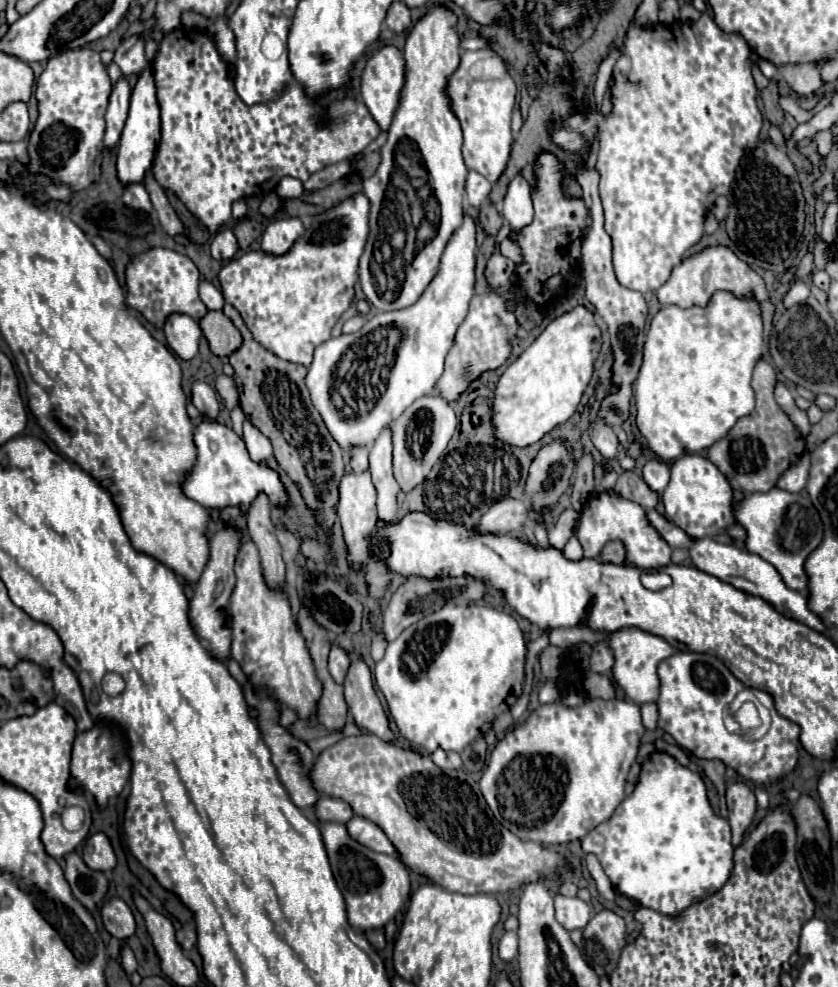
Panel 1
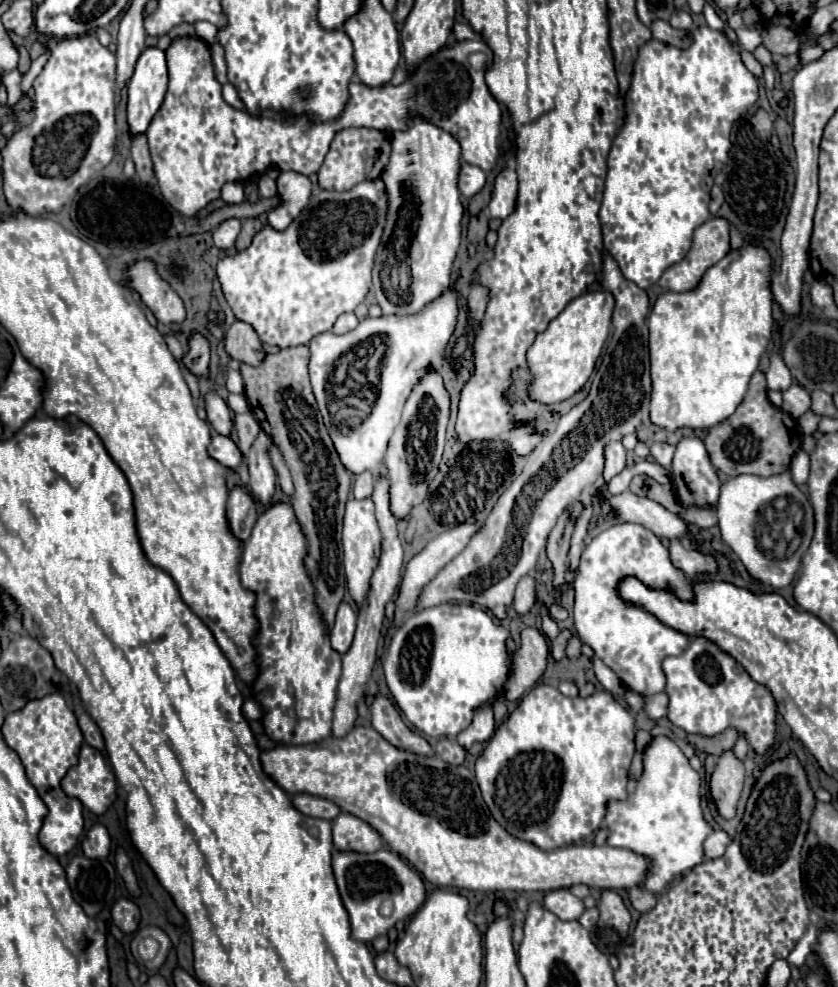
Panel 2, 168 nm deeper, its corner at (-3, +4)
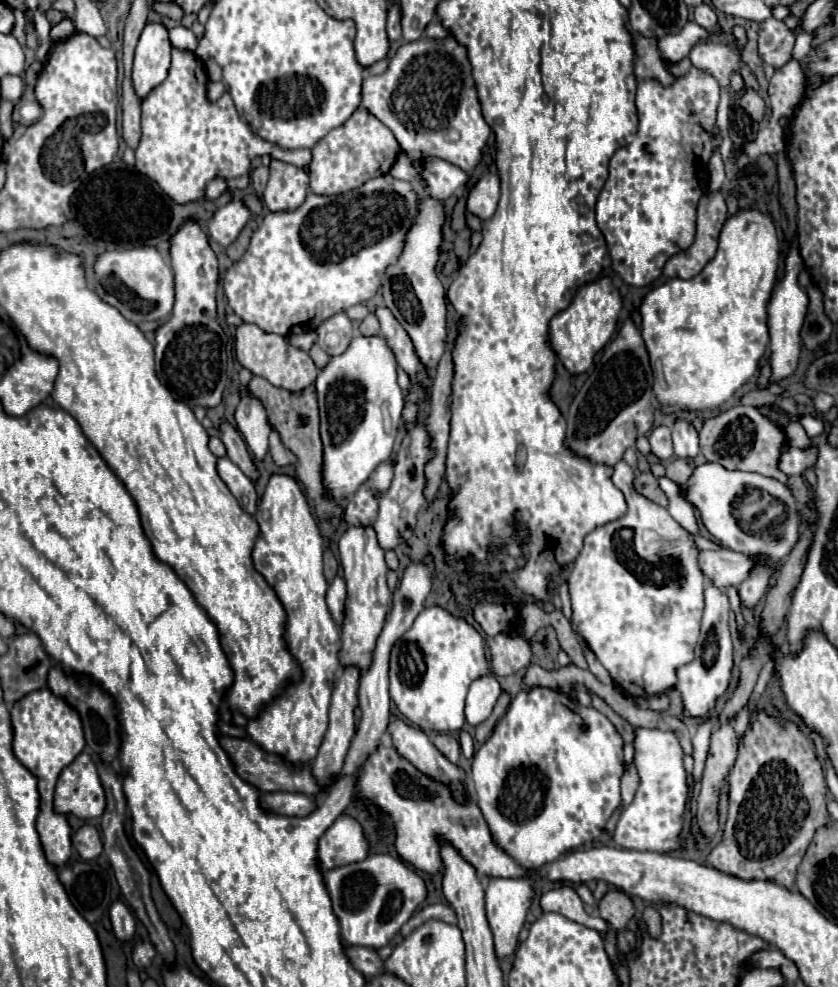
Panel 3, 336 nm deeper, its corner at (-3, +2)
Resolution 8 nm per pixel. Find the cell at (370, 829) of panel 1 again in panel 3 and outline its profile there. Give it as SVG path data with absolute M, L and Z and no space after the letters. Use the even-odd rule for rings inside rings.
M343 814L319 840L319 868L331 870L351 862L365 860L369 854L369 842L361 824Z

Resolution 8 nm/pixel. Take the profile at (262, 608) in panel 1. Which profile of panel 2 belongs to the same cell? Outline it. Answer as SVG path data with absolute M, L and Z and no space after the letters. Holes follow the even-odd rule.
M287 502L269 504L245 542L241 582L257 594L259 676L253 698L263 710L265 734L279 744L301 746L331 736L331 720L341 676L341 654L329 646L329 628L315 604L315 588L305 568L307 538Z

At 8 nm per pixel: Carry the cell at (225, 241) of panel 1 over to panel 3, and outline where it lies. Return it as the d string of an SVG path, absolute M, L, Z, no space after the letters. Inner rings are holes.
M231 200L227 206L219 208L215 216L207 222L209 236L219 242L223 248L227 248L243 230L247 220L251 218L251 212L243 206L239 200Z

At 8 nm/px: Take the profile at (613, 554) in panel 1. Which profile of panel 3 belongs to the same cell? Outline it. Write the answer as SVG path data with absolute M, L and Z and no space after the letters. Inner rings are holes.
M619 460L613 466L613 484L625 494L629 510L623 518L595 528L569 568L569 594L573 608L573 624L595 652L599 662L611 672L611 678L633 698L645 698L675 688L675 670L693 660L693 648L699 638L703 614L705 576L697 564L693 536L683 530L667 512L667 508L639 496L633 490L633 468Z

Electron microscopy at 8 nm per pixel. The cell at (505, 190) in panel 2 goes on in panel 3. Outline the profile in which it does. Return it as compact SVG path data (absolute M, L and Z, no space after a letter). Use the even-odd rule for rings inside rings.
M495 172L485 174L469 192L467 210L481 220L489 220L499 204L499 176Z

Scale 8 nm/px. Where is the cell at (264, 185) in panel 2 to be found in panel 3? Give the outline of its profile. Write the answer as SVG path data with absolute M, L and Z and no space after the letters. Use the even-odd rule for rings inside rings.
M259 166L259 168L251 174L251 180L253 180L253 186L255 186L257 196L261 196L263 190L265 190L265 186L267 186L267 180L269 180L269 168Z

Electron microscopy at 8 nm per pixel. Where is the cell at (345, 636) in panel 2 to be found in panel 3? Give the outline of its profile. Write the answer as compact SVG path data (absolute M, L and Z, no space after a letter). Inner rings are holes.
M337 576L329 588L327 588L327 606L329 606L329 612L335 620L337 626L343 624L343 616L345 616L345 580L341 576Z

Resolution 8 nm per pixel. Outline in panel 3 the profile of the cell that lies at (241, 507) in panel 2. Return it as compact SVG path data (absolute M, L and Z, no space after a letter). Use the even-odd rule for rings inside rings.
M227 456L225 458L219 458L217 472L223 478L223 482L227 484L227 488L231 490L231 494L239 500L241 508L247 514L253 516L255 510L257 510L257 492L255 492L253 482Z

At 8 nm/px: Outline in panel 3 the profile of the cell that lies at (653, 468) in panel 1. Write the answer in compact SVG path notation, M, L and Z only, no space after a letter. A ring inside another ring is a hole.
M667 426L653 428L651 434L649 434L649 442L651 442L651 452L653 452L659 460L669 460L669 458L673 458L671 430L669 430Z

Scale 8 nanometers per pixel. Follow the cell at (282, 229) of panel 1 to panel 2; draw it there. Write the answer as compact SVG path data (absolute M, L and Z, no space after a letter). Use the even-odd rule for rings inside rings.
M281 172L277 176L277 196L281 202L269 210L269 224L275 230L285 230L309 202L311 180L299 172Z

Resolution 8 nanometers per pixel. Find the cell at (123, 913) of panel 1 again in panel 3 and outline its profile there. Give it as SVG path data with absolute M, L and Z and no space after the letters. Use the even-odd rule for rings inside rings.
M115 902L109 910L113 932L119 940L129 940L135 934L135 920L131 910L123 902Z

